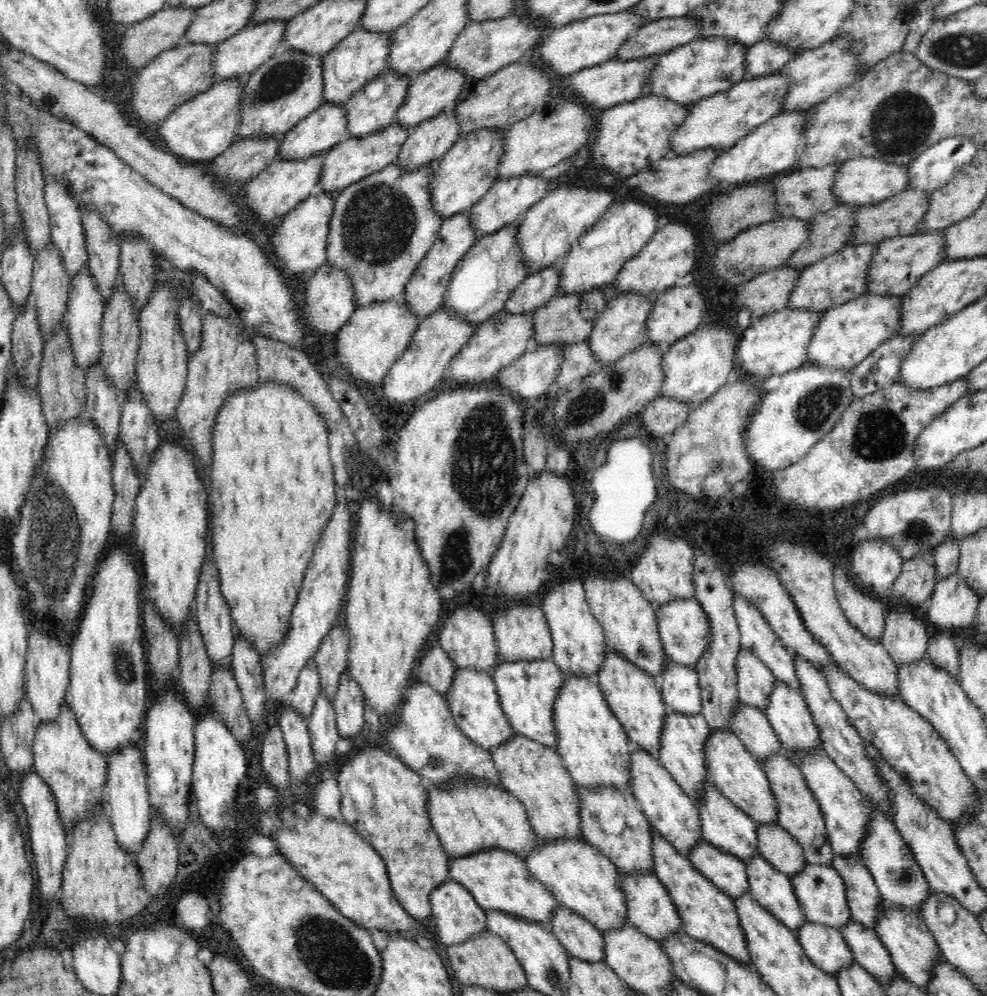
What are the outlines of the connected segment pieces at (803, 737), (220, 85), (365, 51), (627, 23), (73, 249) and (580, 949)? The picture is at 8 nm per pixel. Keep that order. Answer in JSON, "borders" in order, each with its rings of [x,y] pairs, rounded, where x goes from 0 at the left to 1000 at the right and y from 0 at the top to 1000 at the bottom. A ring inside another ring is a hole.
{"borders":[[[[787,683],[784,687],[784,693],[780,697],[780,705],[778,711],[774,713],[774,717],[778,720],[780,728],[784,730],[786,738],[792,746],[793,753],[797,757],[809,757],[809,755],[823,755],[829,749],[832,750],[831,734],[827,731],[827,724],[821,716],[819,706],[814,701],[813,695],[798,689],[795,685]]],[[[238,78],[221,80],[211,90],[180,106],[163,122],[164,129],[160,131],[168,150],[182,159],[197,162],[214,162],[231,151],[242,140],[240,131],[245,120],[242,102],[246,86]]],[[[362,27],[326,59],[327,95],[333,104],[347,104],[369,85],[383,78],[393,66],[395,34],[373,32]]],[[[641,9],[632,10],[624,14],[604,14],[598,18],[590,18],[578,22],[573,26],[563,28],[548,40],[547,60],[549,64],[555,64],[557,72],[572,76],[582,74],[590,69],[610,64],[620,59],[631,42],[634,42],[644,31],[657,23],[657,20],[641,12]]],[[[45,179],[45,200],[47,200],[47,209],[51,216],[50,224],[52,229],[52,244],[63,256],[65,267],[71,279],[75,279],[81,271],[87,269],[89,261],[89,252],[87,249],[87,240],[85,239],[85,228],[83,227],[81,211],[79,204],[72,199],[66,187],[58,181],[48,181]]],[[[566,909],[563,912],[557,935],[571,949],[571,952],[586,963],[596,966],[610,966],[614,949],[610,936],[581,914]]]]}

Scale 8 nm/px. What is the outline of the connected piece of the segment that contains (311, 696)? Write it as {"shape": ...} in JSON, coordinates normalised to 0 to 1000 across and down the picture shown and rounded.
{"shape":[[[314,661],[312,667],[302,675],[302,685],[300,685],[300,691],[296,693],[295,710],[312,724],[316,719],[320,701],[324,699],[326,693],[322,670]]]}

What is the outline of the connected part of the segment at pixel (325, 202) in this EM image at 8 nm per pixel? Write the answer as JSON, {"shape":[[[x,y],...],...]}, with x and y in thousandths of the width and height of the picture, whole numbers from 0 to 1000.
{"shape":[[[322,186],[300,209],[285,219],[279,229],[276,251],[279,251],[281,267],[292,271],[292,275],[316,276],[331,260],[331,239],[334,220],[338,211],[339,197],[330,195]]]}

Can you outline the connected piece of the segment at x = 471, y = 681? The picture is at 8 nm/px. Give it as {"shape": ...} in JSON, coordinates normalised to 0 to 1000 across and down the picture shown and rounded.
{"shape":[[[464,669],[462,679],[458,683],[458,693],[454,693],[449,699],[454,704],[454,710],[462,728],[478,745],[490,753],[503,753],[507,747],[517,743],[517,739],[521,741],[523,735],[507,708],[507,700],[505,700],[496,673],[481,673]]]}

